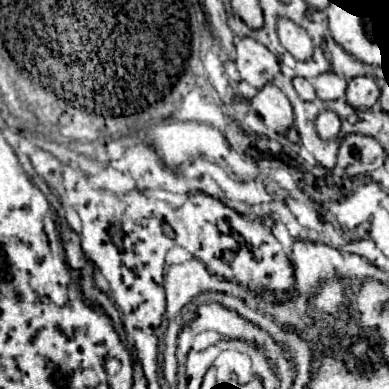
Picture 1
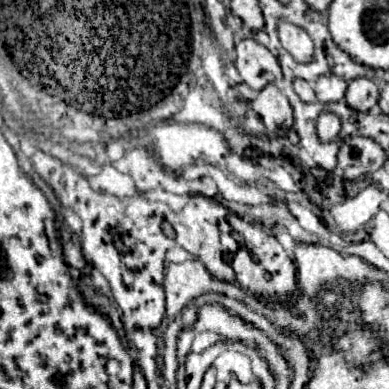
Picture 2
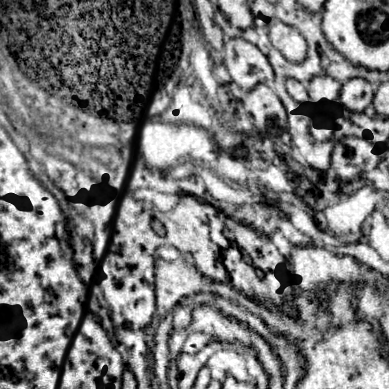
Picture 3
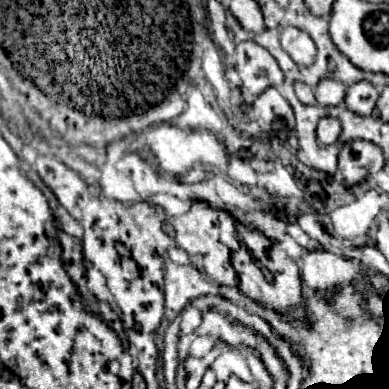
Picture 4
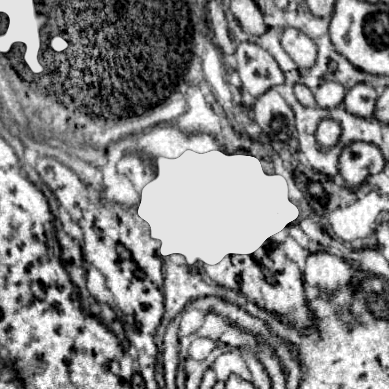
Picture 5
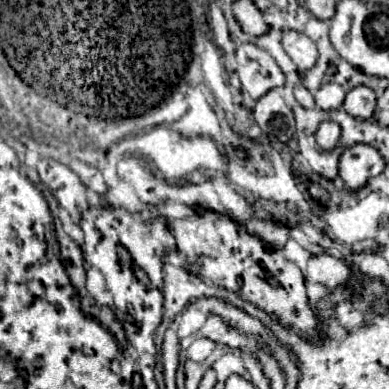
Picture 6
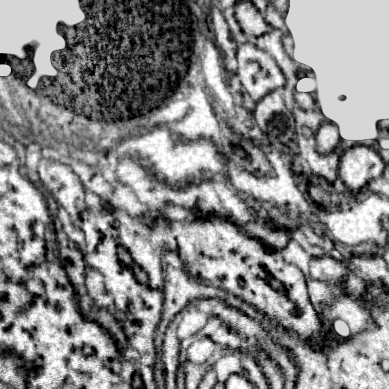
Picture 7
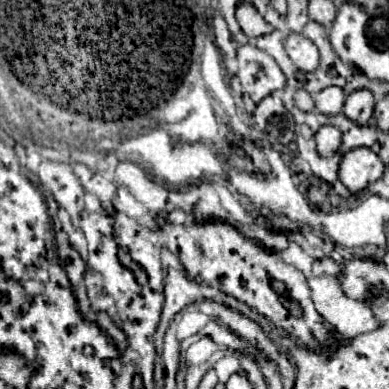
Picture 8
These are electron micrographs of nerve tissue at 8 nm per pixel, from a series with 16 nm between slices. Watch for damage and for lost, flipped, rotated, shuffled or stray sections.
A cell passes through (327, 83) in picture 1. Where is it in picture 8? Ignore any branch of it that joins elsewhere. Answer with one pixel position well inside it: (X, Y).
(331, 102)

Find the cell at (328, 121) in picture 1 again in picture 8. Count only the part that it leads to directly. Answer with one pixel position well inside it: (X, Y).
(329, 138)

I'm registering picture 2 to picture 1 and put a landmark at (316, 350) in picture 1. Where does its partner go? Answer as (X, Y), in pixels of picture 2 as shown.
(316, 350)

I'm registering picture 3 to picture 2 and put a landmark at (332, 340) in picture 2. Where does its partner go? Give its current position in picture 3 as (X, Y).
(325, 338)

